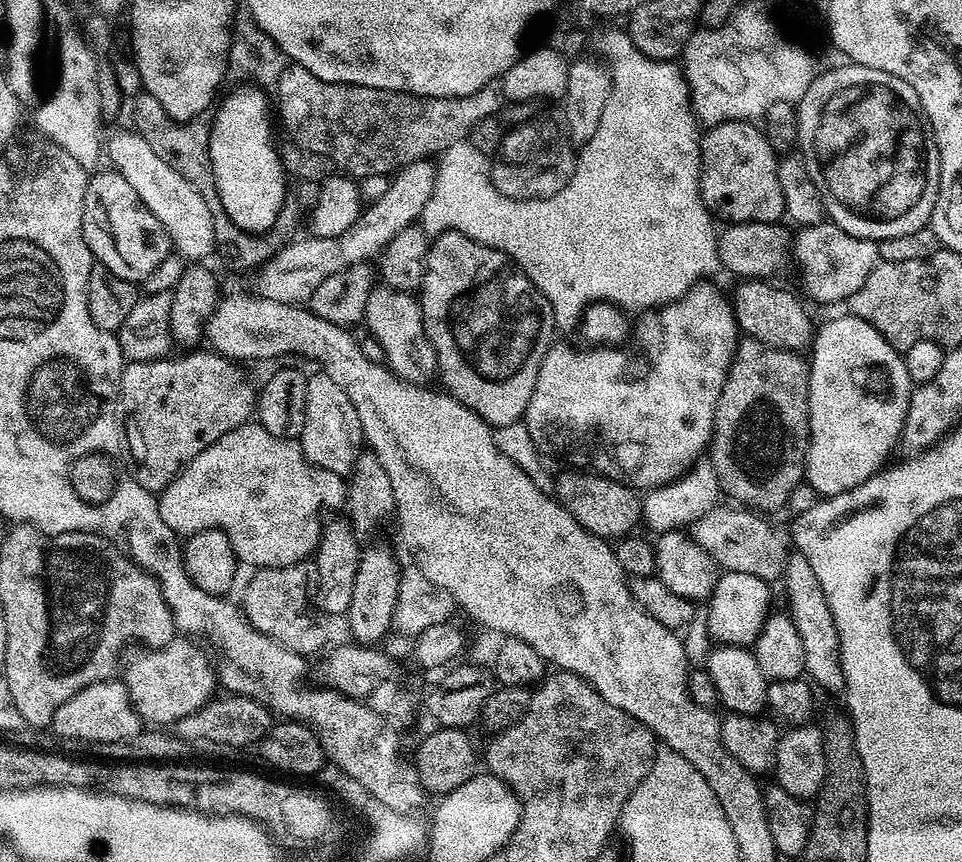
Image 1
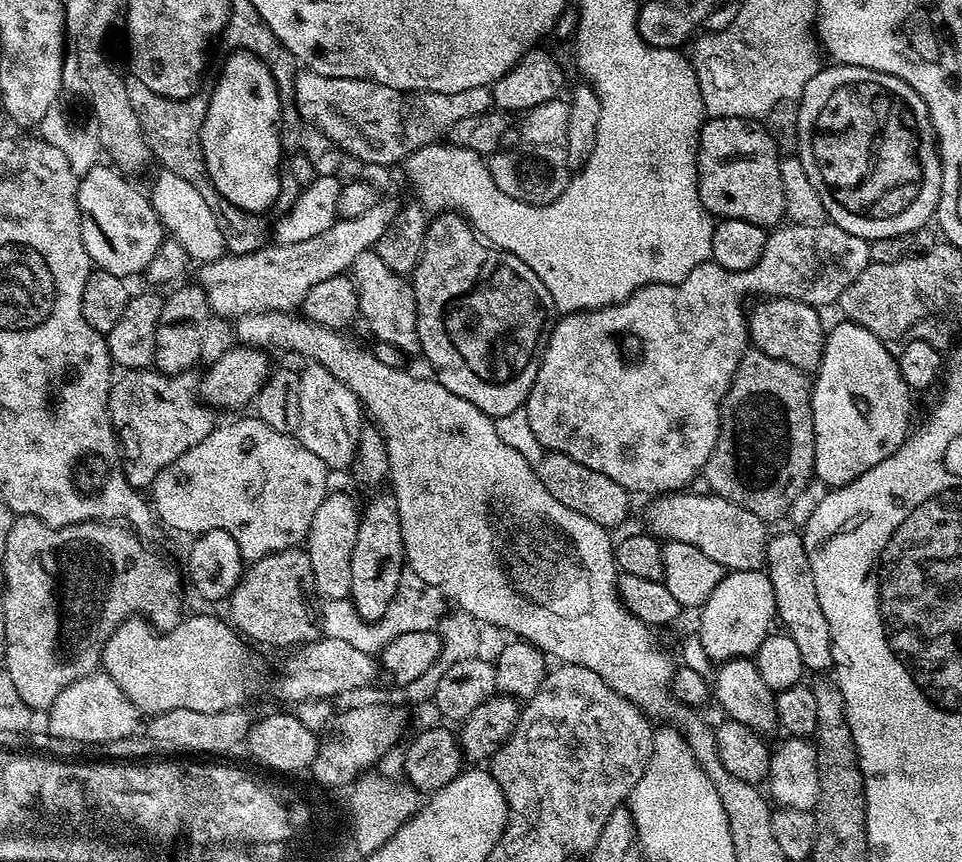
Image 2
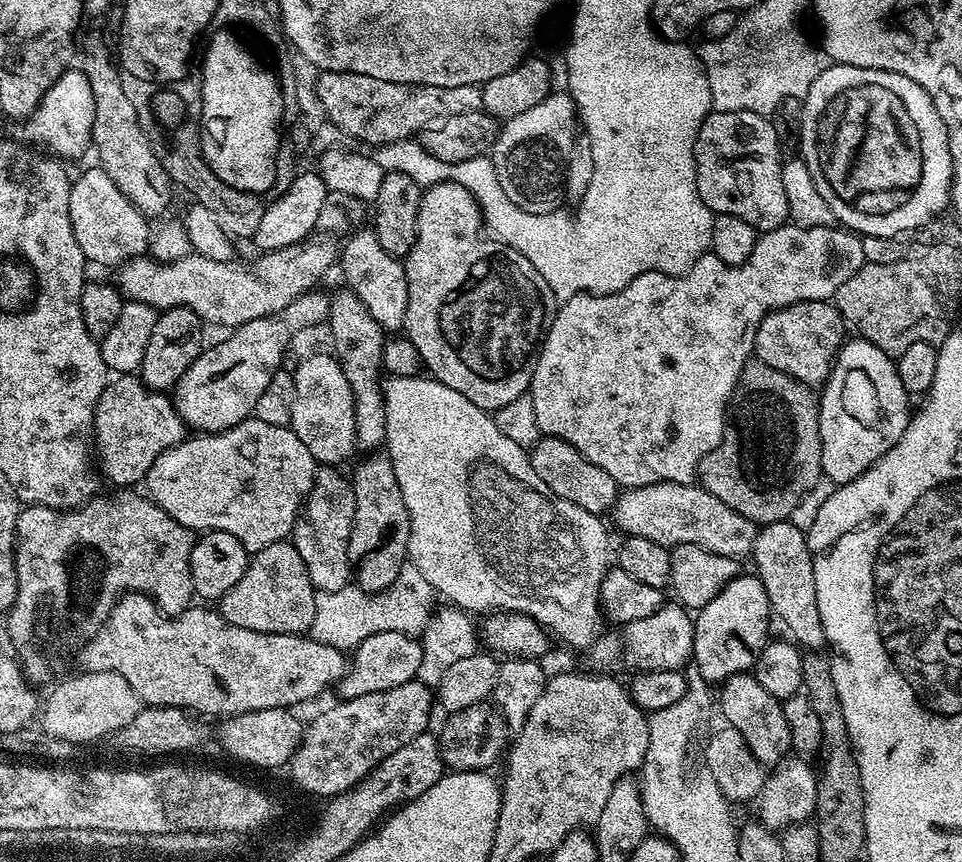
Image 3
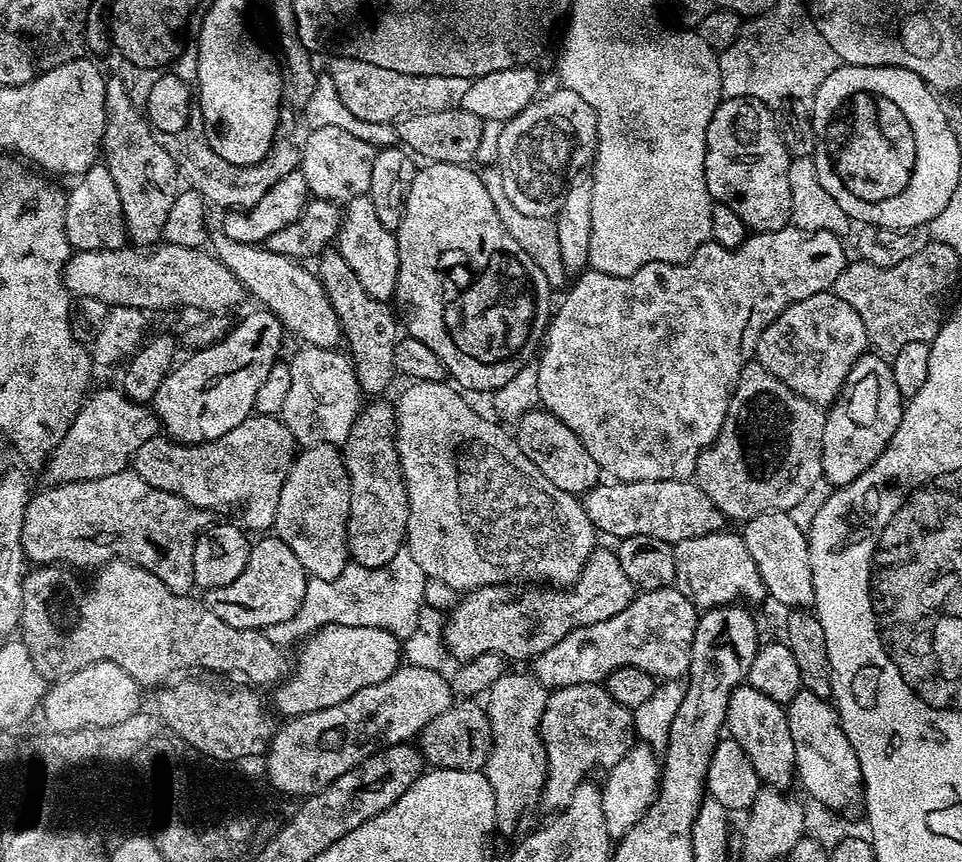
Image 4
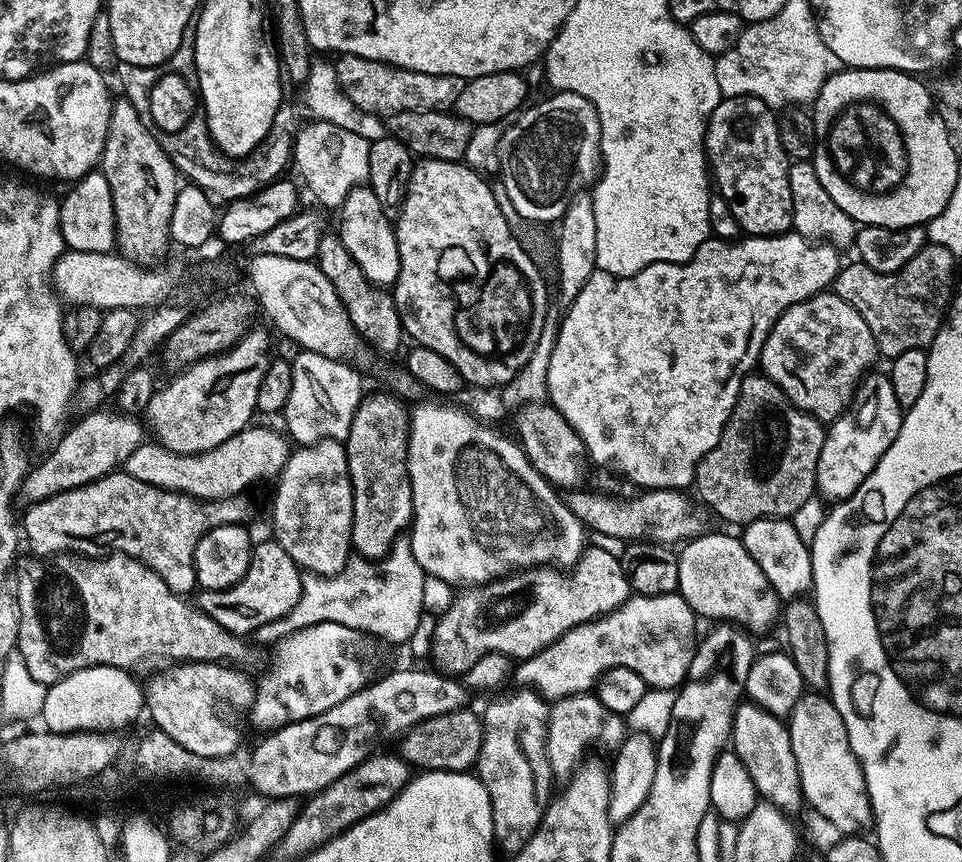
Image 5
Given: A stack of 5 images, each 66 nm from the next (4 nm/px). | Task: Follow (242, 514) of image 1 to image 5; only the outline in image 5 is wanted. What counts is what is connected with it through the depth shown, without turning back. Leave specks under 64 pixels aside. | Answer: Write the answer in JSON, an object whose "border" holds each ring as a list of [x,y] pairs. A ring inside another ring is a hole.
{"border":[[[244,427],[216,448],[192,455],[174,453],[157,442],[145,442],[124,460],[122,468],[138,478],[138,482],[166,488],[169,492],[185,492],[199,500],[224,500],[227,496],[239,496],[247,493],[247,488],[259,480],[271,481],[279,477],[290,455],[289,441],[283,435],[280,437],[272,428],[254,427]]]}

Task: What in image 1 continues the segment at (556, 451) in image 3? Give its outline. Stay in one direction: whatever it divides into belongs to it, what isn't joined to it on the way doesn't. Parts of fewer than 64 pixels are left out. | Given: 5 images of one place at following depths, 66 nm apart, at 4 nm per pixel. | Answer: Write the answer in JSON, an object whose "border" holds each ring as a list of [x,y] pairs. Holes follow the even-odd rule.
{"border":[[[568,470],[555,477],[555,499],[560,501],[567,512],[580,523],[583,528],[590,530],[590,534],[605,538],[623,538],[633,531],[632,528],[637,523],[641,523],[641,497],[637,489],[629,488],[626,484],[619,484],[617,480],[612,480],[609,476],[601,476],[591,470]]]}

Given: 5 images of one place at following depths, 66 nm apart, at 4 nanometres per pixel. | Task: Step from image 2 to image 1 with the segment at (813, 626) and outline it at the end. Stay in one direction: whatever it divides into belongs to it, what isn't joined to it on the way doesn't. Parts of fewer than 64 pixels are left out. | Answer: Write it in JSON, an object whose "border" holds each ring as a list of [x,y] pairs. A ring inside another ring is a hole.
{"border":[[[793,551],[788,557],[782,585],[788,591],[786,611],[791,616],[804,647],[804,671],[807,679],[817,689],[825,688],[836,694],[844,691],[844,675],[840,665],[840,639],[838,626],[834,626],[834,614],[830,614],[830,606],[826,606],[826,594],[822,594],[822,582],[814,575],[814,569],[801,552]]]}

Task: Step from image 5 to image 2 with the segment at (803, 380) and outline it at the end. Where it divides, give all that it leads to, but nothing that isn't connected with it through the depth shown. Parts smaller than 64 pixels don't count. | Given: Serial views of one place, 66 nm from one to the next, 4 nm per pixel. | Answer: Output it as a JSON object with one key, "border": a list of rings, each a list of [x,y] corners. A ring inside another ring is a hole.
{"border":[[[764,298],[753,303],[748,317],[748,339],[751,347],[762,350],[762,354],[770,354],[770,358],[778,358],[782,362],[790,362],[790,366],[800,368],[805,374],[815,373],[820,367],[820,359],[824,353],[826,324],[820,321],[821,313],[811,304],[803,304],[790,298]]]}

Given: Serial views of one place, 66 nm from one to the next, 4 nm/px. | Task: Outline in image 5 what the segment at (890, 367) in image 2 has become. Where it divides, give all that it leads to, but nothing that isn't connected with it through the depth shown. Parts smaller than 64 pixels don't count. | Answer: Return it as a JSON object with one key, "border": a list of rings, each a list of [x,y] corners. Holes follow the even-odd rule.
{"border":[[[873,374],[865,375],[864,379],[861,380],[858,389],[859,395],[855,397],[854,403],[849,407],[848,411],[827,425],[824,434],[822,454],[818,458],[816,486],[819,495],[824,495],[825,498],[828,499],[828,502],[839,502],[852,496],[854,490],[858,490],[858,486],[862,486],[862,482],[865,478],[878,466],[882,454],[886,454],[886,450],[892,445],[894,438],[898,438],[902,409],[898,398],[894,398],[894,386],[892,385],[892,381],[887,375],[872,375]]]}

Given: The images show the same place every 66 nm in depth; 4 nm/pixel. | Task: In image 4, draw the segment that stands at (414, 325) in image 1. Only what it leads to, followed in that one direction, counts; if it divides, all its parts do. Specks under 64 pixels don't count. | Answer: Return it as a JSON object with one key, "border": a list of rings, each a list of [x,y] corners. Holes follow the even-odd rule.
{"border":[[[363,195],[349,200],[342,212],[342,225],[338,237],[338,250],[346,262],[350,262],[350,270],[358,274],[358,282],[366,286],[366,292],[383,300],[391,301],[396,295],[400,259],[393,229],[382,226],[378,218],[378,210],[374,210],[374,202],[370,195]]]}

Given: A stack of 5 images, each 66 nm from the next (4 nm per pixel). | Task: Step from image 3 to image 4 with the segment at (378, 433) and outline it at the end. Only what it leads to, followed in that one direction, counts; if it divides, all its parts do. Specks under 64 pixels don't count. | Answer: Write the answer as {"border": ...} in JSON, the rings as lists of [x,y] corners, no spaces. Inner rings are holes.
{"border":[[[339,250],[321,252],[318,263],[318,275],[340,322],[343,343],[348,343],[347,351],[350,353],[352,366],[356,369],[356,381],[360,383],[360,391],[368,398],[383,397],[384,391],[392,384],[394,352],[396,343],[402,336],[397,313],[395,316],[385,301],[366,292],[366,286],[358,282],[358,274],[350,270],[350,262],[342,258]]]}

